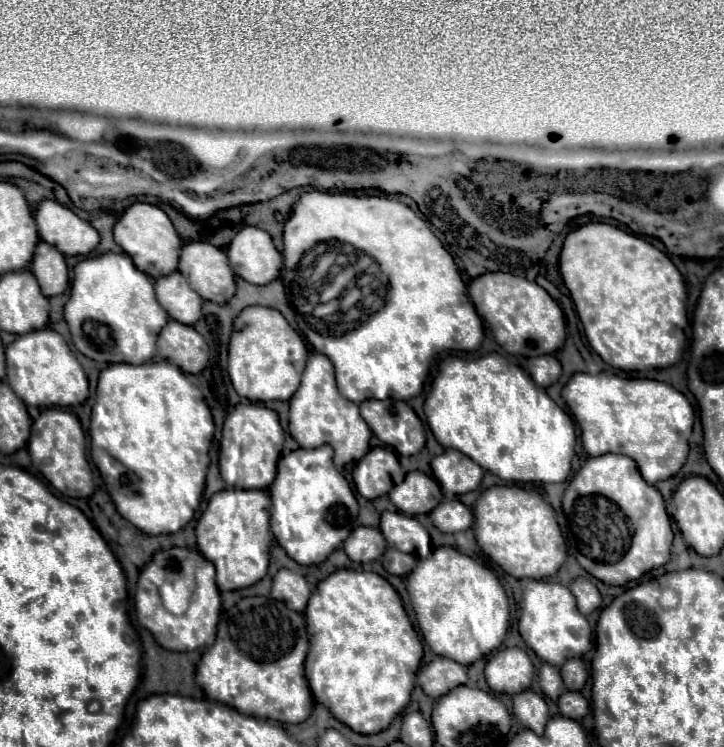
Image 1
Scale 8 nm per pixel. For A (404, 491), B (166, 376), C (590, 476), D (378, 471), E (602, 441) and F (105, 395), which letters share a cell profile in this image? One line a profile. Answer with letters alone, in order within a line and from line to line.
A
B F
C
D
E

